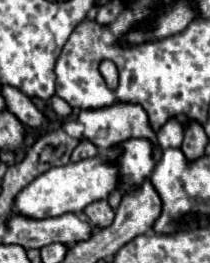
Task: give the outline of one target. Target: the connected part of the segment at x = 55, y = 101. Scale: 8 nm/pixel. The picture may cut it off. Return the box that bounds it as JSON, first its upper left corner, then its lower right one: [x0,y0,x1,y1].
[51,95,71,117]

